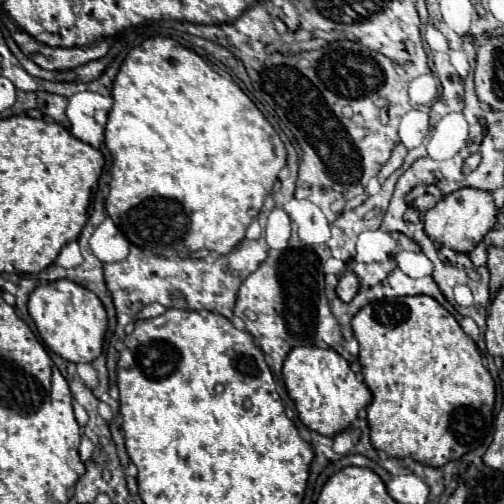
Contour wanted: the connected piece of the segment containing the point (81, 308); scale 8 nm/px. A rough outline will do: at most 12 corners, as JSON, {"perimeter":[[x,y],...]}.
{"perimeter":[[71,282],[39,284],[29,314],[69,362],[103,352],[107,312]]}

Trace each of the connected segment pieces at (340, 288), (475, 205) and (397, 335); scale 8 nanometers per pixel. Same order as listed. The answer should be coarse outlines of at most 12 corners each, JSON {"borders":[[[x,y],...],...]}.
{"borders":[[[345,272],[335,288],[341,302],[351,302],[359,292],[359,280]],[[459,188],[425,214],[441,246],[471,252],[497,222],[493,192]],[[431,296],[353,318],[371,442],[443,466],[493,424],[477,344]]]}

